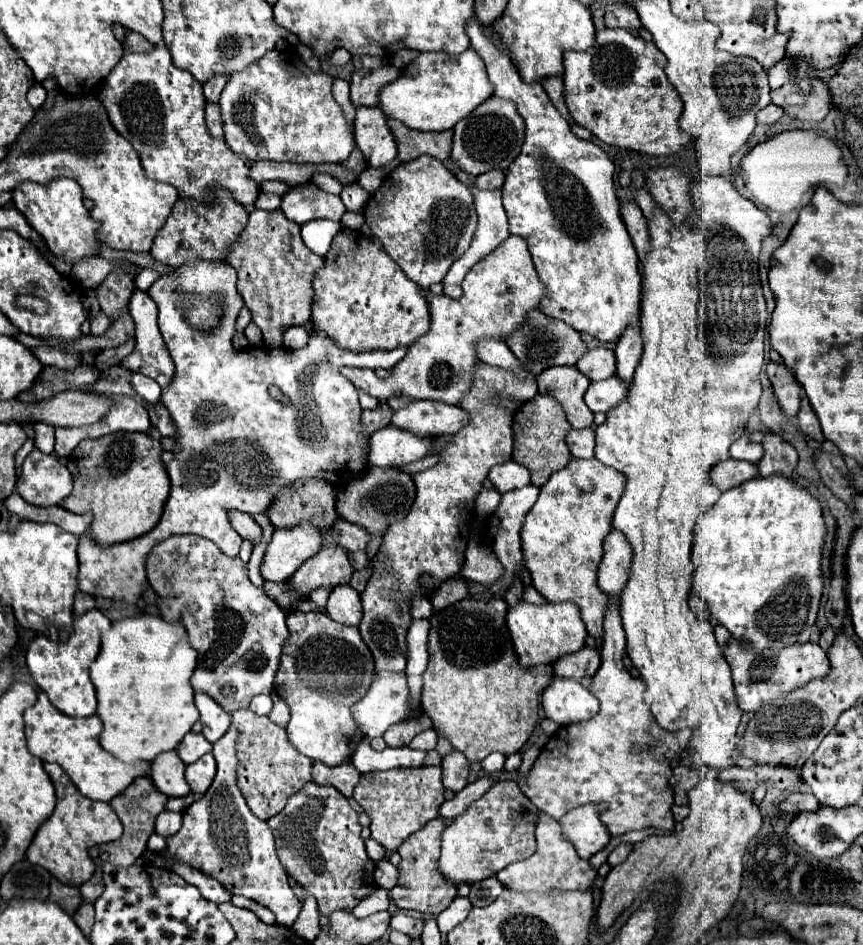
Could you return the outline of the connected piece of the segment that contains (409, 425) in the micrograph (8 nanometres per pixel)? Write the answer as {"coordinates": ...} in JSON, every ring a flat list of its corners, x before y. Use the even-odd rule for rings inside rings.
{"coordinates":[[413,401,411,405,395,411,391,423,421,437,435,437,457,433,469,423,469,419,469,413,459,405,455,407,441,401]]}

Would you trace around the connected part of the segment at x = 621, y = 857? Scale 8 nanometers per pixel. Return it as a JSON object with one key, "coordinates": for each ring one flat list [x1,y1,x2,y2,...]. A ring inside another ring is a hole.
{"coordinates":[[619,843,613,851,611,851,611,855,609,855,609,859,607,859,607,863,609,865,619,865,619,863,623,863,627,857,629,857,629,853,633,851,633,845,631,843]]}

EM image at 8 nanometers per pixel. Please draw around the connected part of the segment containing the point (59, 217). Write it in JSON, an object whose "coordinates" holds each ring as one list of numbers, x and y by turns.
{"coordinates":[[57,179,49,185,39,183,21,183,13,191,15,207,27,217,31,227,43,237,45,245,51,249,53,255,63,257,65,261,79,261,83,257,99,255,101,241,97,239,99,223,89,215,83,205,83,189,73,179]]}

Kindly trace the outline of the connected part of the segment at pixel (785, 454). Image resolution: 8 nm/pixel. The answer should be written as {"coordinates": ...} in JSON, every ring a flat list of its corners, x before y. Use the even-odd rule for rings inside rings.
{"coordinates":[[765,435,763,445,765,455,759,461,759,475,769,477,783,473,783,477,791,477,797,467,797,451,779,435]]}

